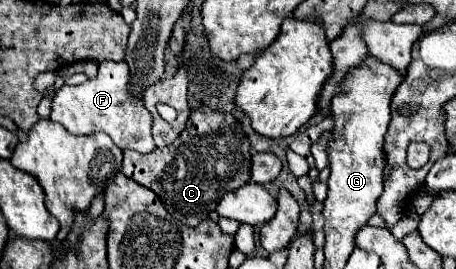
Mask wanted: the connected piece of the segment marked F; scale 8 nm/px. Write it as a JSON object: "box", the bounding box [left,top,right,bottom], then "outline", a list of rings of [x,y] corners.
{"box":[50,61,156,153],"outline":[[[102,61],[98,75],[78,87],[64,85],[52,101],[50,119],[64,125],[74,135],[90,135],[104,131],[120,149],[150,153],[156,145],[150,133],[152,115],[142,101],[134,99],[128,91],[128,65],[124,61]]]}

